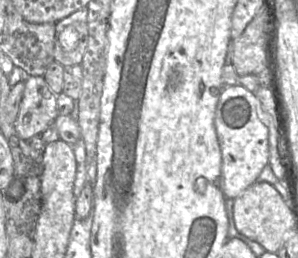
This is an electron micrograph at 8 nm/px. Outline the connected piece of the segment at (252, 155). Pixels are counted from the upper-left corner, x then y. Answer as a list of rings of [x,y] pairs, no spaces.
[[[241,85],[224,86],[215,110],[214,127],[222,156],[221,188],[226,199],[235,199],[243,191],[254,184],[268,164],[269,160],[269,129],[262,122],[263,110],[255,94]]]

